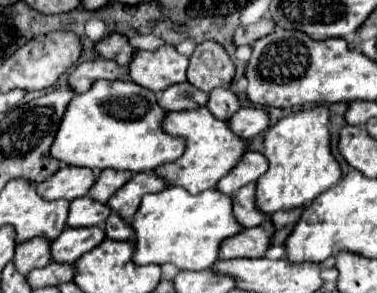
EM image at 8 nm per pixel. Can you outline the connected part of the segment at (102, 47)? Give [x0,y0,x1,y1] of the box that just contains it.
[94,32,134,66]

